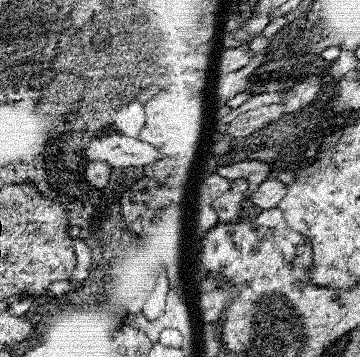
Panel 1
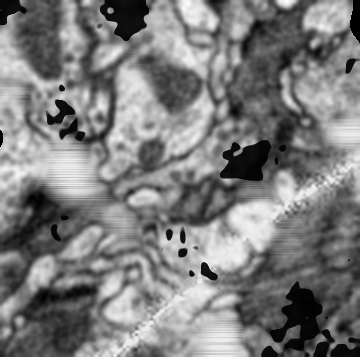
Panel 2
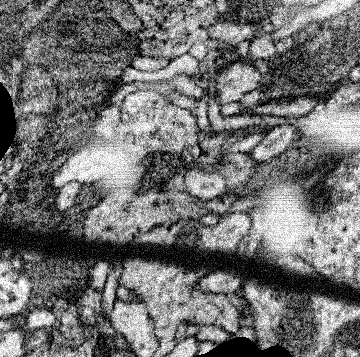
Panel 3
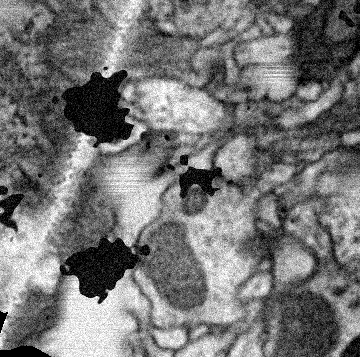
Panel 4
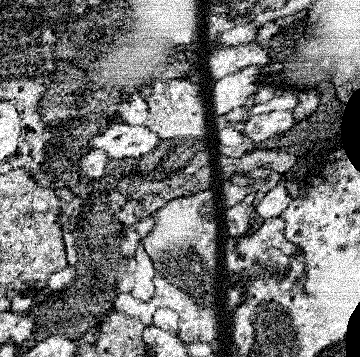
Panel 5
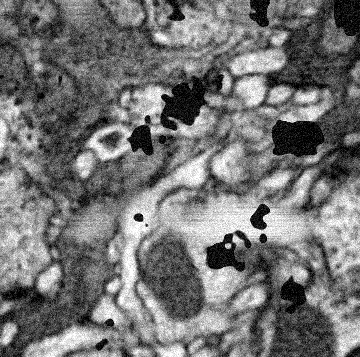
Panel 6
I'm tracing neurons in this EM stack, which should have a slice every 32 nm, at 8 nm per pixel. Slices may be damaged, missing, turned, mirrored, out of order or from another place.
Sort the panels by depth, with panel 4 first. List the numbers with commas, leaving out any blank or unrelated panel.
4, 6, 5, 1, 2, 3

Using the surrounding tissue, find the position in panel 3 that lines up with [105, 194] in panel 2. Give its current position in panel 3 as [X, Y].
[247, 196]

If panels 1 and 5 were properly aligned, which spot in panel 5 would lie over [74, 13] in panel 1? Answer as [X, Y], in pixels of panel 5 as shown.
[68, 3]

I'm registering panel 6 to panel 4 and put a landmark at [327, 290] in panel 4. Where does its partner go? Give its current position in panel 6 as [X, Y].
[324, 301]

